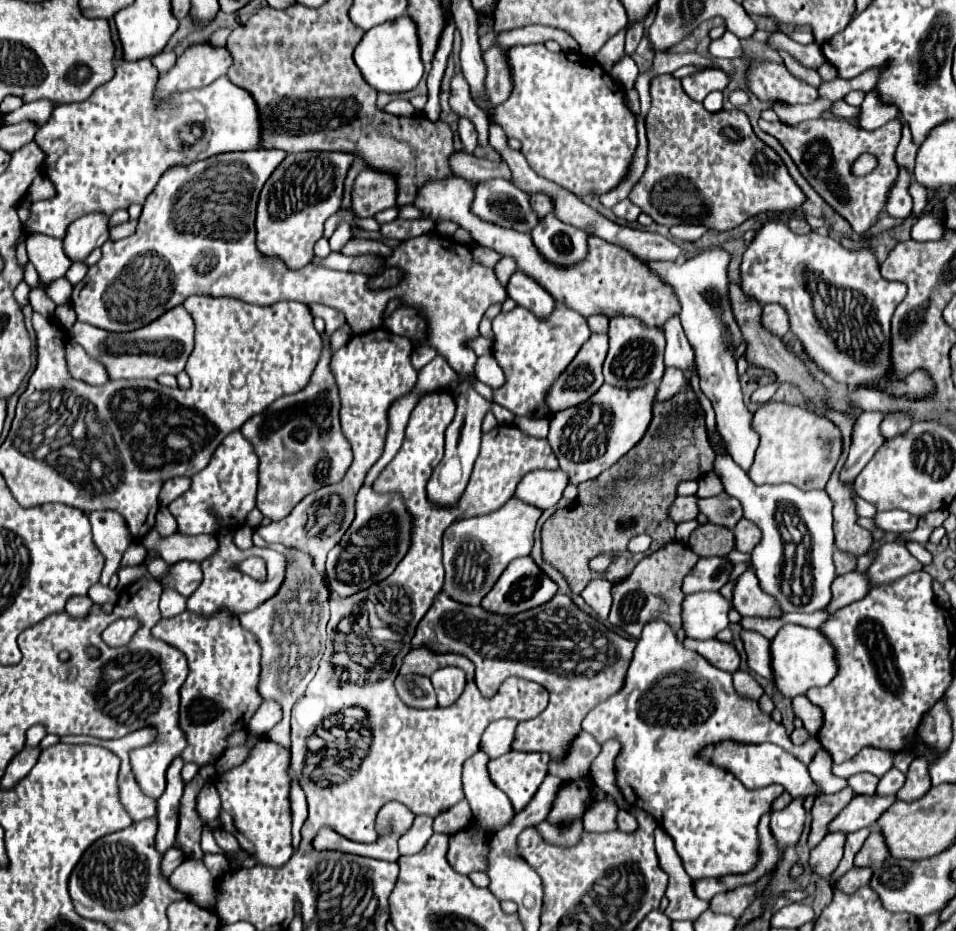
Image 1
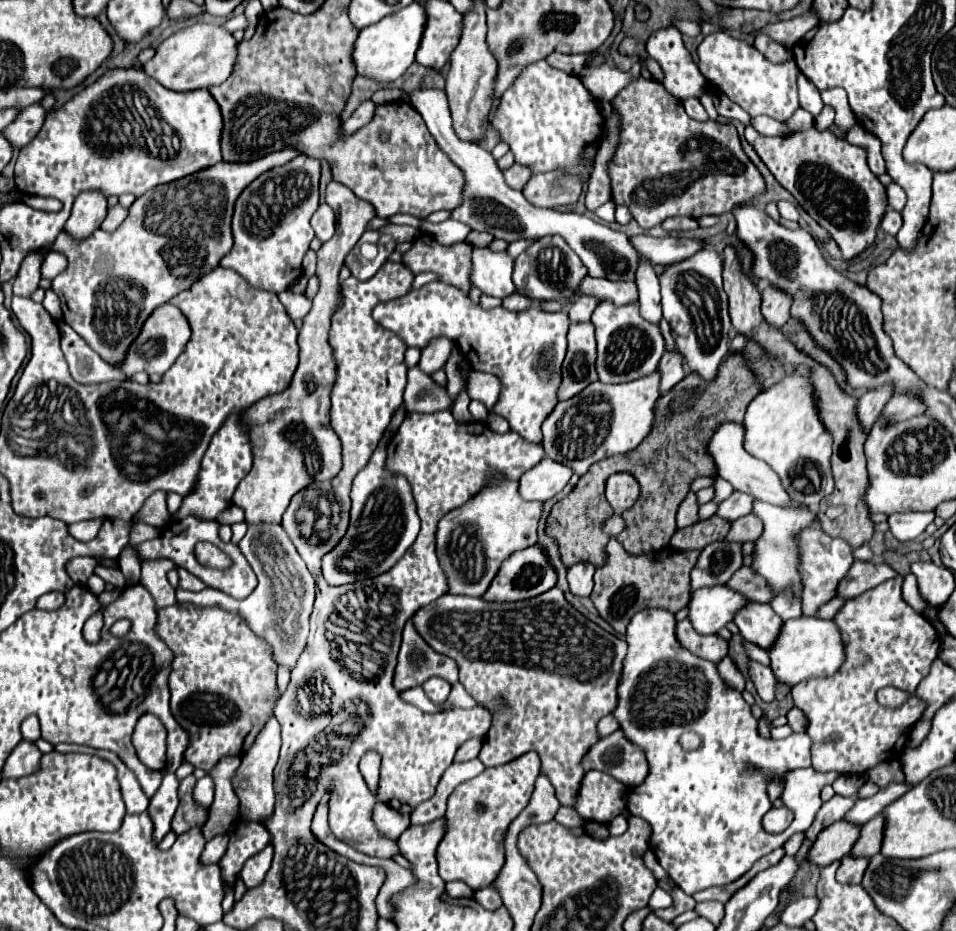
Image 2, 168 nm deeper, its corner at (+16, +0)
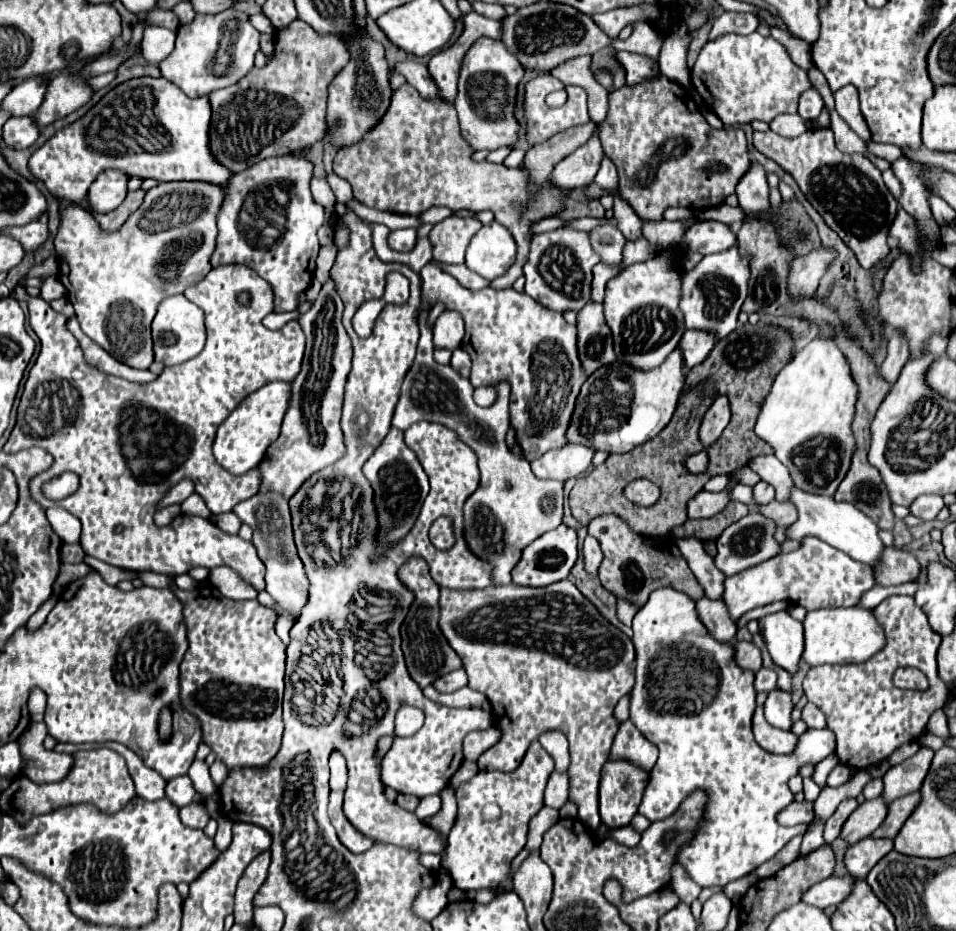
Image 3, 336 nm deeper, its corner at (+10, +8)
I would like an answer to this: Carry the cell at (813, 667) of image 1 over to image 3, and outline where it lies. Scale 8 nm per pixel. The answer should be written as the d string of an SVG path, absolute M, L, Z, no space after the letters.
M828 608L812 610L804 618L804 652L802 660L810 666L820 664L854 664L864 662L884 646L884 632L866 608Z

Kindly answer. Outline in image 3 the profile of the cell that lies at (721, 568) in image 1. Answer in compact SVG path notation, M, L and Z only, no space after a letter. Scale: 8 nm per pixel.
M750 512L748 516L744 516L742 520L734 522L732 526L728 526L720 538L716 540L716 558L714 558L714 564L720 572L724 572L726 576L732 576L732 574L738 574L746 568L752 568L760 562L766 562L768 558L774 558L780 550L780 544L774 540L774 532L776 532L776 526L774 522L766 522L766 518L762 518L762 514L758 512Z

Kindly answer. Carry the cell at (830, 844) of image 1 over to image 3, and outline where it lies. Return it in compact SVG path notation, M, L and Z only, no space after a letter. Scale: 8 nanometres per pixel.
M882 798L866 800L848 816L840 830L840 838L850 846L868 838L886 818L886 810L888 806L882 802Z

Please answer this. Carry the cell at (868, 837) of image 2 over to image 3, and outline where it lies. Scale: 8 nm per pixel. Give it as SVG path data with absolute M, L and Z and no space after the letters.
M914 792L914 794L902 796L896 802L892 802L888 806L888 814L886 814L884 822L878 826L878 830L872 832L872 838L894 838L900 832L900 828L906 822L906 818L916 808L918 800L920 800L920 794Z

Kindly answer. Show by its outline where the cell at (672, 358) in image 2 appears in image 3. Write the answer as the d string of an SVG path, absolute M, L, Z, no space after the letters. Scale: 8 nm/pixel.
M686 330L680 340L680 350L684 356L686 370L704 362L704 358L714 348L714 344L716 344L716 338L712 334L706 334L700 330Z

